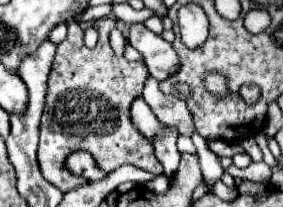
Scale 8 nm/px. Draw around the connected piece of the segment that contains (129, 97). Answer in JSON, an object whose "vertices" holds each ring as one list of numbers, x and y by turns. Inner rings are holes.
{"vertices":[[102,18,96,21,99,39,96,47,84,45,84,31,78,23,68,23,68,37,58,45,52,71,48,77,48,97,40,123,38,163,42,177,66,191,64,159,74,151,88,151,100,171,114,171,120,165,134,165,156,173,154,143,144,137,130,119,132,103,142,95,148,79,142,61,126,61,110,49,108,35,103,30,116,28,116,21]]}

